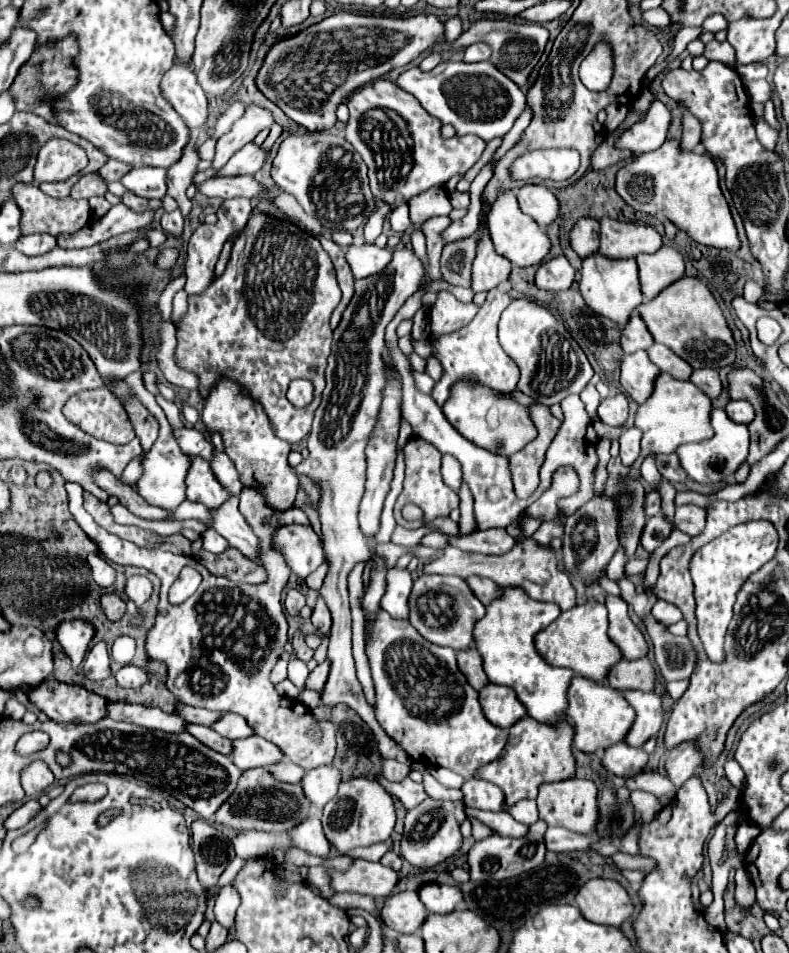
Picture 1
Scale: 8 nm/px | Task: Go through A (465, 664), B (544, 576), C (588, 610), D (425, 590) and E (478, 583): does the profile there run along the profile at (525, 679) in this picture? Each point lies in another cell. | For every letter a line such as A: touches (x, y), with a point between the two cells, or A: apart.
A: touches (481, 662)
B: touches (533, 597)
C: touches (540, 654)
D: touches (474, 624)
E: touches (495, 597)

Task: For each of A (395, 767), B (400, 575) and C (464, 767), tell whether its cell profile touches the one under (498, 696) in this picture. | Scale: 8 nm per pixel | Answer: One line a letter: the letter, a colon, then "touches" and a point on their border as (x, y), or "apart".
A: apart
B: apart
C: touches (486, 717)

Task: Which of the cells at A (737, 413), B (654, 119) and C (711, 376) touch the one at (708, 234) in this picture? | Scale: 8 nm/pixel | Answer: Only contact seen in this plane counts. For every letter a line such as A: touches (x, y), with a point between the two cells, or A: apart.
A: apart
B: touches (653, 150)
C: apart

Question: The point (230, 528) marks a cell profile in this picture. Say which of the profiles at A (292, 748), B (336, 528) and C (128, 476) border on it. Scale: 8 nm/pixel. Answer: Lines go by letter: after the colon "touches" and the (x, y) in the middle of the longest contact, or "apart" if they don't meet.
A: touches (250, 527)
B: apart
C: apart

